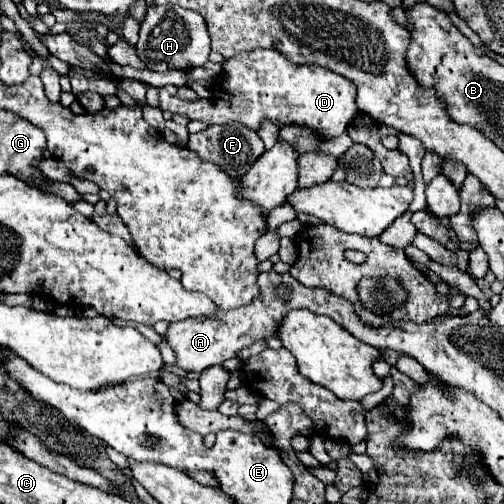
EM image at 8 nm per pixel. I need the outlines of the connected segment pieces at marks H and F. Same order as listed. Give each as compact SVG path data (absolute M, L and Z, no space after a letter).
M148 7L146 19L140 27L140 39L136 45L138 57L148 65L150 71L168 71L184 67L200 67L210 55L210 37L206 21L198 11L182 7Z
M240 123L212 125L200 133L190 135L186 147L196 151L198 155L202 155L202 159L210 159L212 163L218 163L232 177L244 175L254 165L254 161L264 153L264 143L258 137L258 133L254 133L252 129L248 129L246 125L240 125Z

